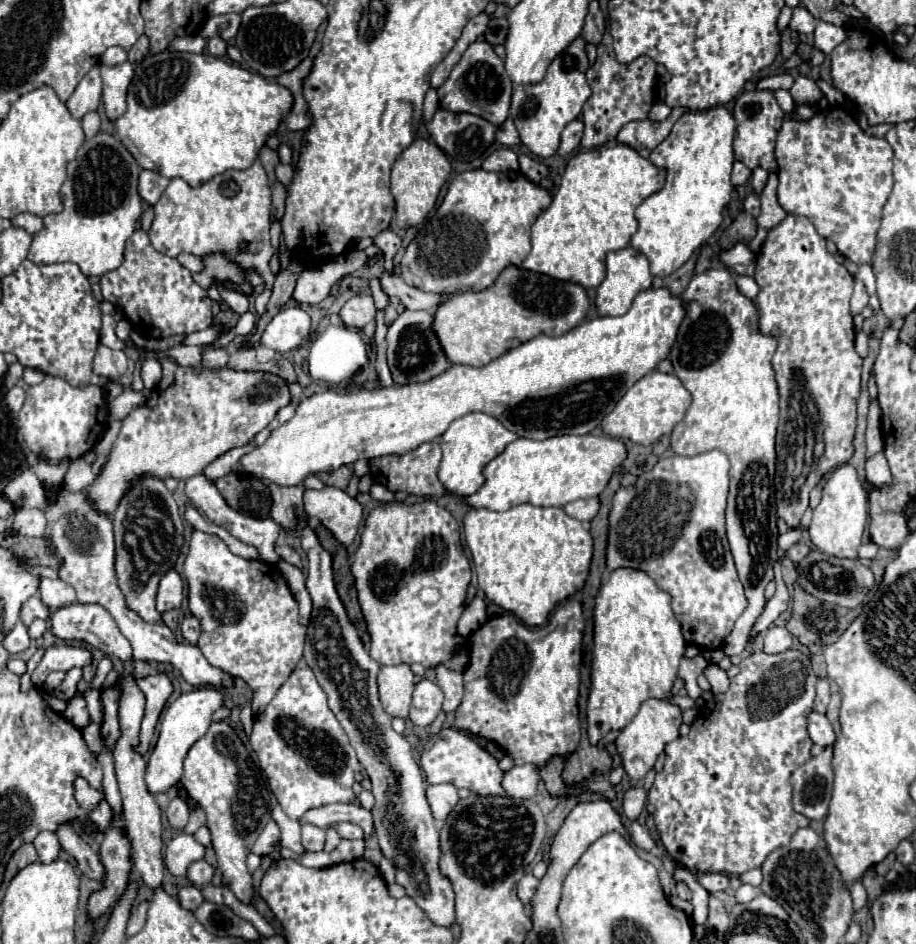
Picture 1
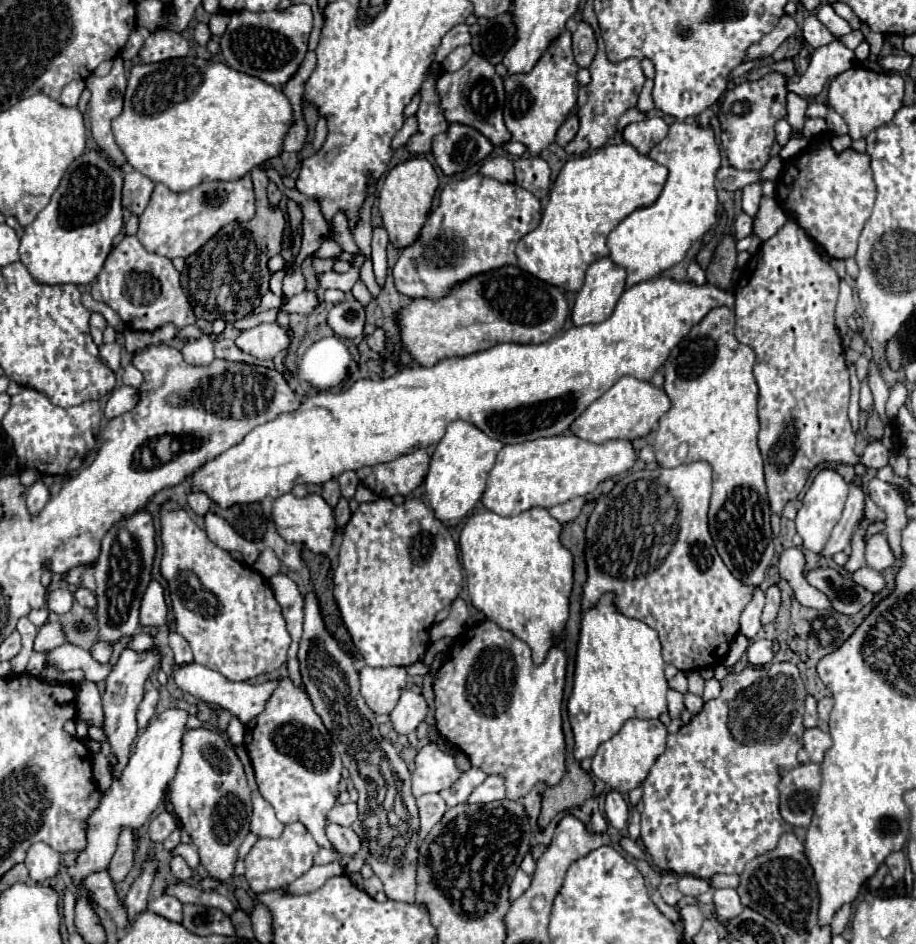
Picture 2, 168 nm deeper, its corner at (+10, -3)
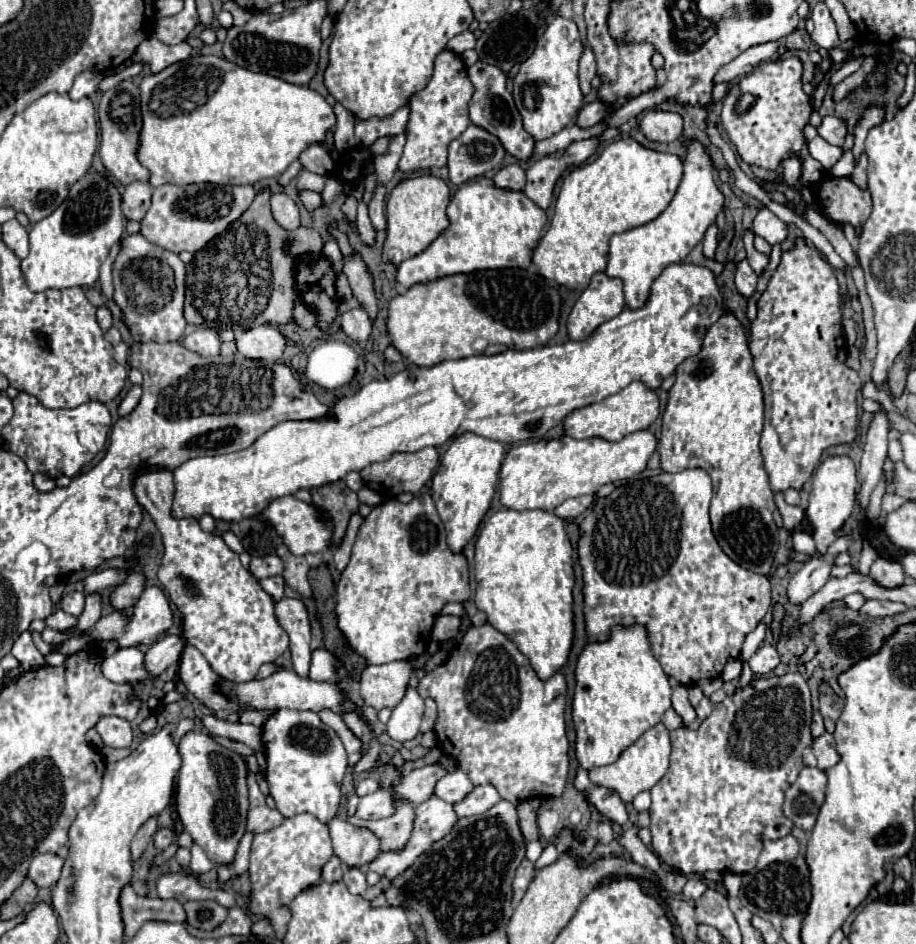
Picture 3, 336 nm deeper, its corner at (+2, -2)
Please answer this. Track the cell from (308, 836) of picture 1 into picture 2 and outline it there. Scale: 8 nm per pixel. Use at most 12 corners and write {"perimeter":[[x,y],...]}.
{"perimeter":[[301,823],[245,857],[253,893],[287,885],[319,851]]}

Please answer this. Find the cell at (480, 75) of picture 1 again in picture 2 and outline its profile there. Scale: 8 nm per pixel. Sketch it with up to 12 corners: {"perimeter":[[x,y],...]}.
{"perimeter":[[481,55],[441,73],[449,123],[471,125],[493,145],[503,123],[503,77]]}

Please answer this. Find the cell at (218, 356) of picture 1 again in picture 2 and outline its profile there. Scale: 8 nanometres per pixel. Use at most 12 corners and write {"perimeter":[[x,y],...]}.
{"perimeter":[[209,335],[187,341],[181,353],[191,365],[211,365],[215,359]]}

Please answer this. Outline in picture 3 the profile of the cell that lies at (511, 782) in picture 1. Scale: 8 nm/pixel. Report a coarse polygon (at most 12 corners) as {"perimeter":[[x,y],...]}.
{"perimeter":[[477,786],[455,802],[459,818],[479,816],[499,800],[493,786]]}

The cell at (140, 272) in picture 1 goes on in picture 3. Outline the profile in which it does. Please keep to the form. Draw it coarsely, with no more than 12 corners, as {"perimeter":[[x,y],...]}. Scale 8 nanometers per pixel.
{"perimeter":[[125,236],[113,300],[135,342],[183,338],[185,264]]}

